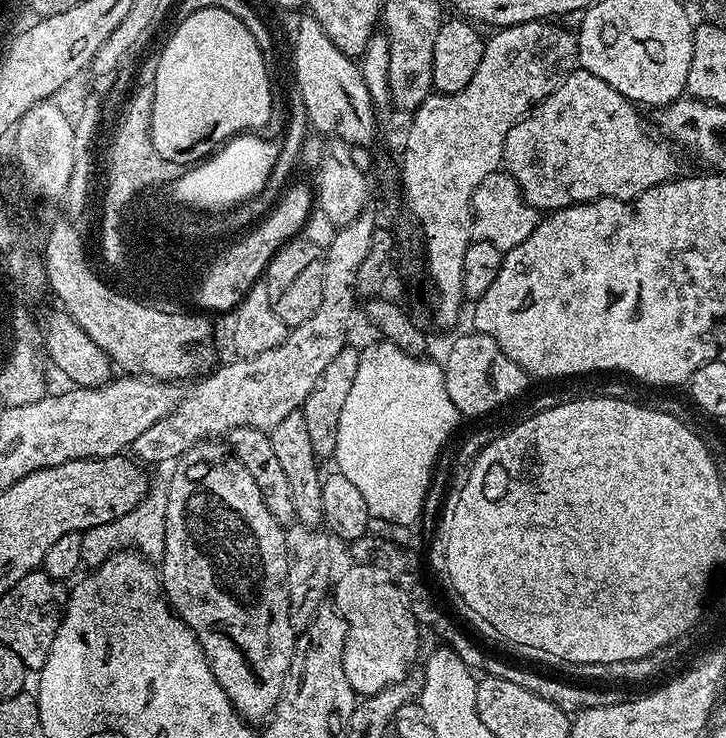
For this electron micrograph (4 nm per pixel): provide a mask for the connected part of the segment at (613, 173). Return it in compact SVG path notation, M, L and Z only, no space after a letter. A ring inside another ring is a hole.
M573 70L547 98L515 124L510 134L506 134L503 171L512 176L525 202L544 214L602 198L637 200L646 190L677 175L677 149L667 139L651 136L639 112L637 105L618 94L614 86L602 82L602 78L594 78L594 74L583 70Z

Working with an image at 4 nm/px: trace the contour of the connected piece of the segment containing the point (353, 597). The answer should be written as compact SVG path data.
M349 563L349 568L344 573L337 575L334 580L334 603L342 614L348 629L346 630L346 642L342 654L342 666L346 670L346 679L356 692L357 697L373 696L382 690L386 690L391 684L402 682L409 675L408 664L416 660L416 651L420 648L421 625L416 615L412 612L412 606L404 591L393 582L386 573L374 566Z

